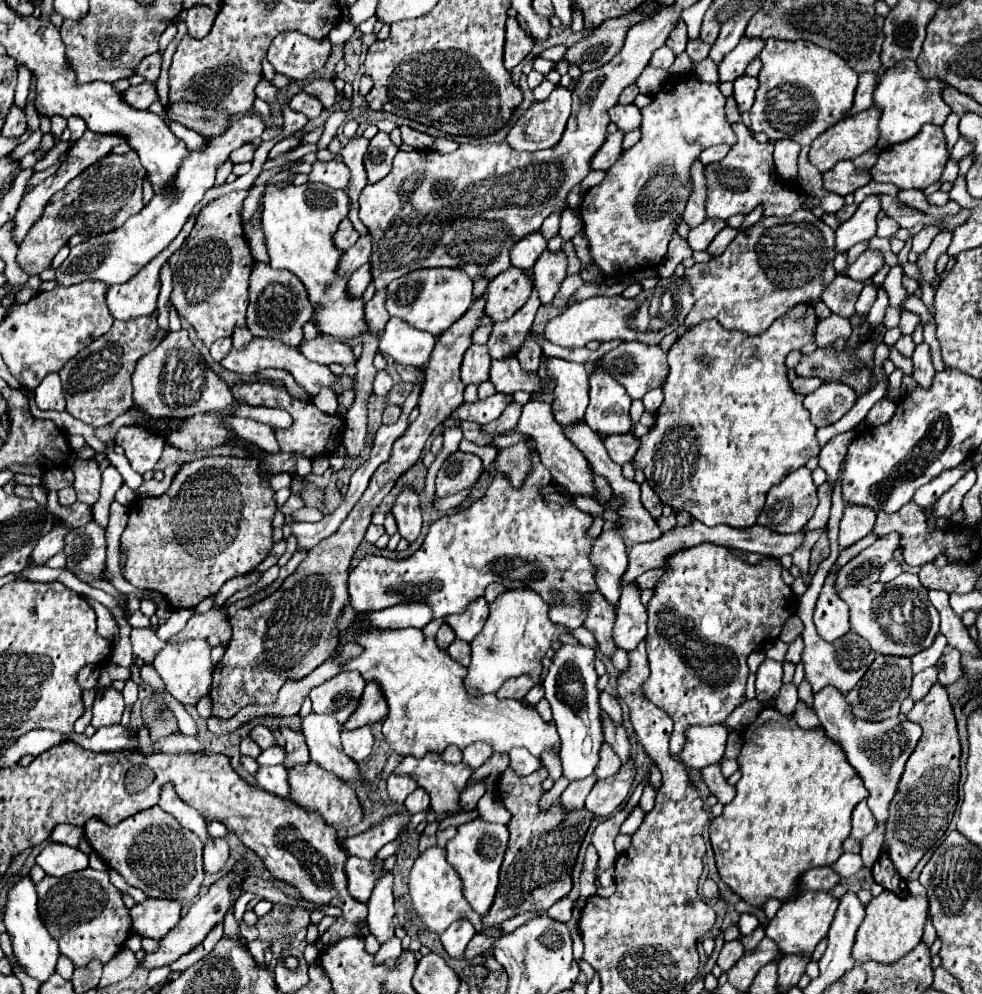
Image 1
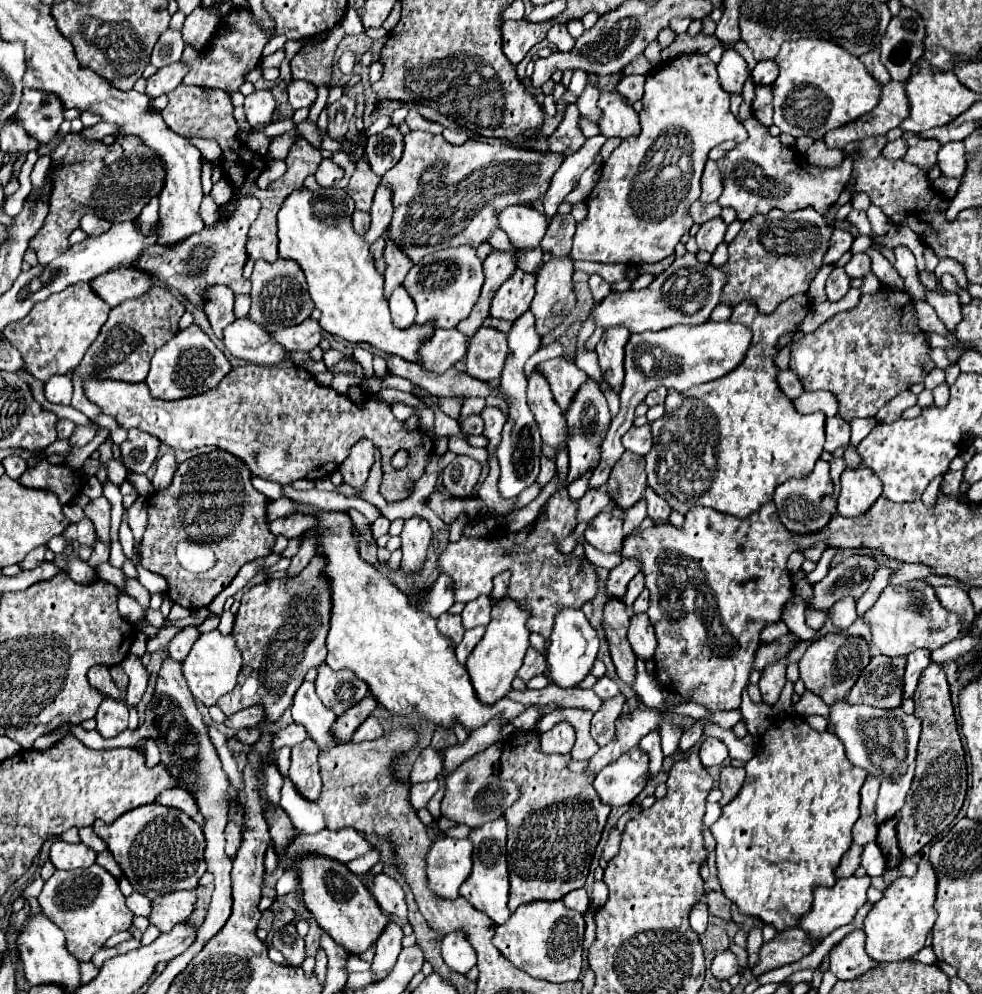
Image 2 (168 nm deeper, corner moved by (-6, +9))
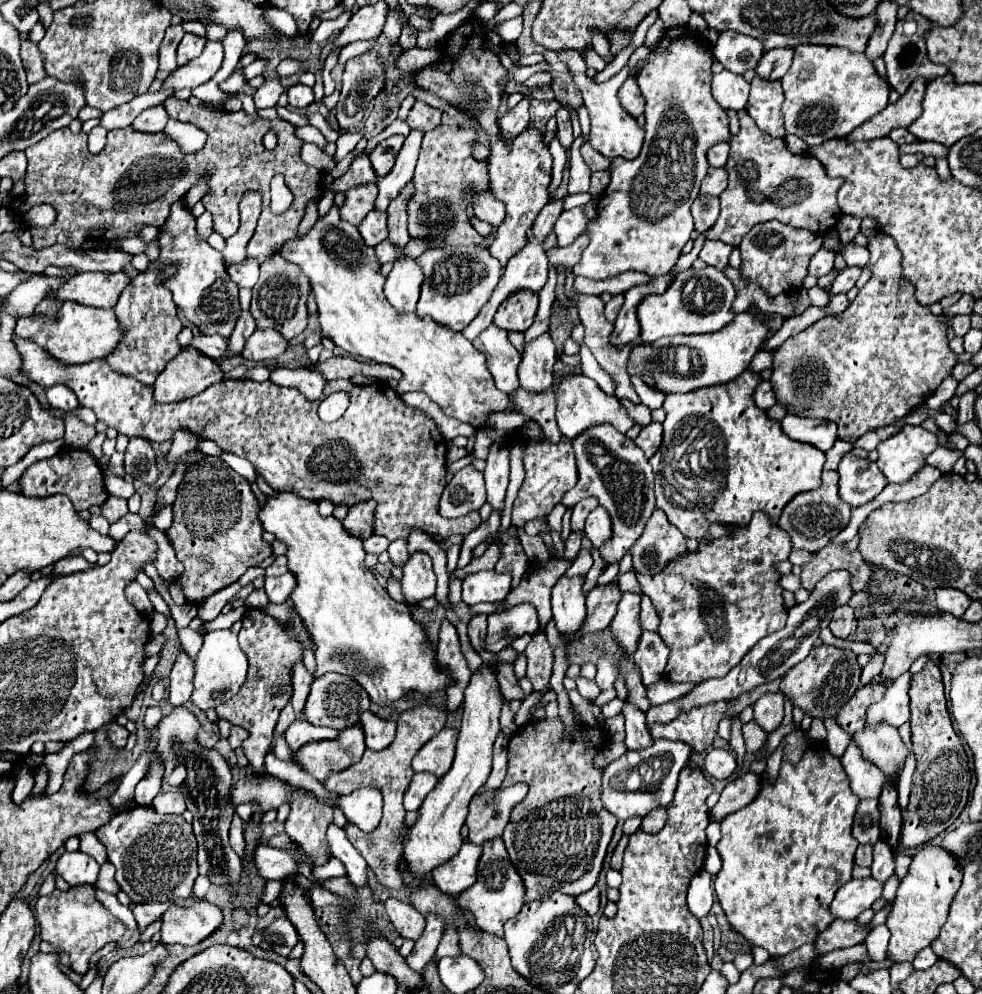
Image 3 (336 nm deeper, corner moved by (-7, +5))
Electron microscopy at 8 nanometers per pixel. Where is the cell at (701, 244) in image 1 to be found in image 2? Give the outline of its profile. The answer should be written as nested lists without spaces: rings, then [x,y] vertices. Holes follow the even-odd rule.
[[[718,216],[718,218],[704,222],[694,238],[696,238],[696,244],[700,250],[714,252],[716,246],[724,240],[724,234],[726,234],[726,222]]]

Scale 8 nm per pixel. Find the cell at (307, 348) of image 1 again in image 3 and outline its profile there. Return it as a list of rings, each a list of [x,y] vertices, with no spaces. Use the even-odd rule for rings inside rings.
[[[257,328],[247,338],[241,356],[245,360],[261,362],[261,360],[275,360],[285,350],[287,350],[287,340],[281,338],[281,334],[277,334],[277,330],[259,330]]]

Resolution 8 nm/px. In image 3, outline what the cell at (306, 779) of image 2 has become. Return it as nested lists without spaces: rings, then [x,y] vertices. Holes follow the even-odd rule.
[[[293,802],[291,814],[285,822],[285,832],[291,842],[313,862],[313,866],[323,866],[331,858],[327,842],[329,824],[333,824],[333,810],[329,810],[329,806]]]

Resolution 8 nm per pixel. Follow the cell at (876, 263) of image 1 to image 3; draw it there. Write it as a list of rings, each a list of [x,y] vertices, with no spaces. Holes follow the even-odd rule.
[[[845,268],[835,280],[833,280],[833,284],[831,284],[831,294],[847,294],[853,286],[855,286],[855,282],[857,282],[857,278],[859,278],[859,274],[861,274],[861,268]]]

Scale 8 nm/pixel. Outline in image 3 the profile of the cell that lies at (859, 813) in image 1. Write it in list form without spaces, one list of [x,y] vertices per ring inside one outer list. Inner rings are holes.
[[[851,740],[845,754],[841,756],[841,764],[851,778],[851,788],[859,798],[879,798],[881,786],[885,784],[885,776],[881,770],[869,762],[859,746]]]

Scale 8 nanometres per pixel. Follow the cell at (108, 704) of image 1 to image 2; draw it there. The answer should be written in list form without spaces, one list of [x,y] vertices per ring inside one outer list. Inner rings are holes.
[[[110,696],[104,698],[104,702],[98,708],[96,714],[96,730],[102,736],[118,736],[128,728],[128,706],[126,700],[114,700]]]

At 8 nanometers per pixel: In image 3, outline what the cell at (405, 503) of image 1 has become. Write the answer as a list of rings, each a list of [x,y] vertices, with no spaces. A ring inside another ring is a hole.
[[[415,552],[403,566],[403,594],[411,606],[435,596],[435,572],[425,552]]]

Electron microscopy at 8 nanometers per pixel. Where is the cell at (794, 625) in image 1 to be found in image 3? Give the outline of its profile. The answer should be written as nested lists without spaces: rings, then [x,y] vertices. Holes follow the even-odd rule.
[[[781,692],[761,696],[753,706],[753,720],[767,734],[771,734],[773,730],[777,730],[777,726],[783,720],[783,704],[785,704],[785,698],[783,698]]]

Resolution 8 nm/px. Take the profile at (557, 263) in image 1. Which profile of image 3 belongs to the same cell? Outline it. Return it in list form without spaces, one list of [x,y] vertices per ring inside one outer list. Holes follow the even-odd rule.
[[[583,206],[571,208],[571,210],[563,210],[557,224],[555,224],[555,234],[557,234],[557,244],[559,246],[569,246],[585,228],[589,218],[585,218],[585,210]]]

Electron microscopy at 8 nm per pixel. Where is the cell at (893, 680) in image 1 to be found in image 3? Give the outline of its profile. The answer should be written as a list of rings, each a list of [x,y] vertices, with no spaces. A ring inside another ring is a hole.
[[[875,676],[873,682],[869,686],[861,686],[857,690],[857,694],[839,710],[839,714],[835,716],[837,724],[847,732],[847,734],[855,734],[857,730],[863,728],[865,724],[865,710],[877,702],[879,698],[883,698],[885,690],[889,688],[889,684],[881,682],[881,676]]]

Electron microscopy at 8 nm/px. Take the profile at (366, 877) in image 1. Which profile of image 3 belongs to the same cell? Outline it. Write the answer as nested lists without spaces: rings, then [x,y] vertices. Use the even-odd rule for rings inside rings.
[[[389,898],[385,902],[385,910],[401,938],[417,940],[421,936],[421,932],[425,928],[425,916],[421,916],[421,912],[415,910],[411,904]]]

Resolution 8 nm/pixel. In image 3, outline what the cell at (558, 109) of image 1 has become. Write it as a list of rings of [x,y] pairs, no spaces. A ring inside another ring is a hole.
[[[583,144],[583,146],[581,146],[581,156],[583,156],[585,164],[591,168],[591,172],[609,170],[609,168],[611,168],[609,158],[605,158],[603,154],[597,154],[597,150],[593,150],[589,144]]]

